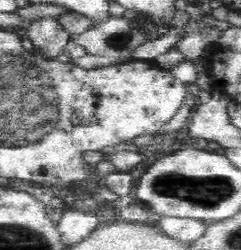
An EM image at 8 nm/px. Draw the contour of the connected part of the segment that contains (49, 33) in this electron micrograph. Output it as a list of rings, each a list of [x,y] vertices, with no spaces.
[[[39,17],[31,21],[27,34],[34,44],[34,49],[49,59],[64,52],[65,45],[72,36],[53,17]]]

